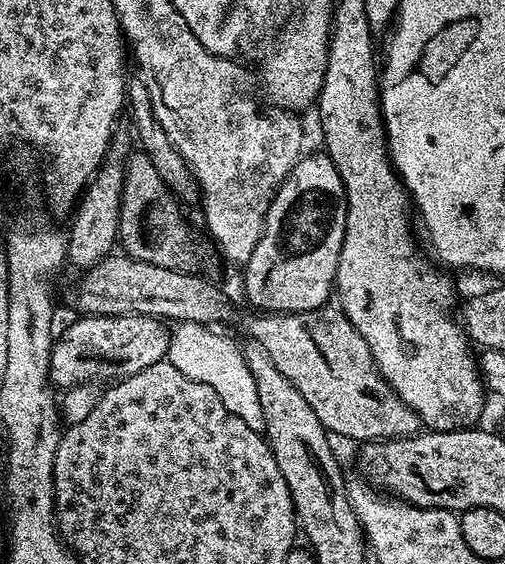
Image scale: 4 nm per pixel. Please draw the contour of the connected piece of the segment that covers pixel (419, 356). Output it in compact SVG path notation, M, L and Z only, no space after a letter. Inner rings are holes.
M335 64L327 65L331 68L331 80L323 80L327 92L320 88L317 97L319 116L323 119L323 140L327 143L325 152L343 180L346 203L351 203L345 208L343 249L339 252L339 268L335 272L338 303L351 325L363 335L379 373L428 429L441 432L470 429L478 425L475 423L483 412L485 388L481 383L481 372L476 357L474 360L467 349L469 340L464 329L458 323L455 325L447 313L451 288L446 278L415 256L415 244L407 237L402 204L405 192L400 177L388 163L381 108L371 108L371 69L377 64L363 64L363 68L355 72L355 76L363 76L363 80L339 80L343 72L335 72Z

